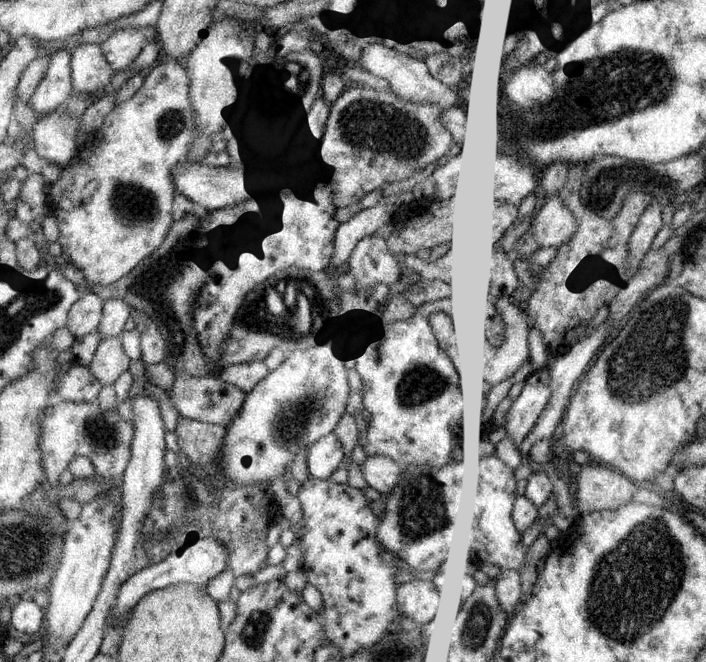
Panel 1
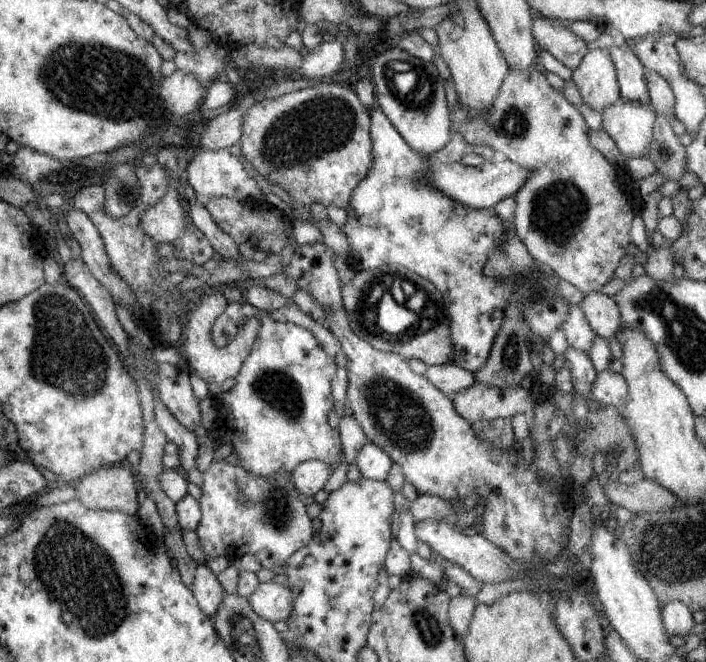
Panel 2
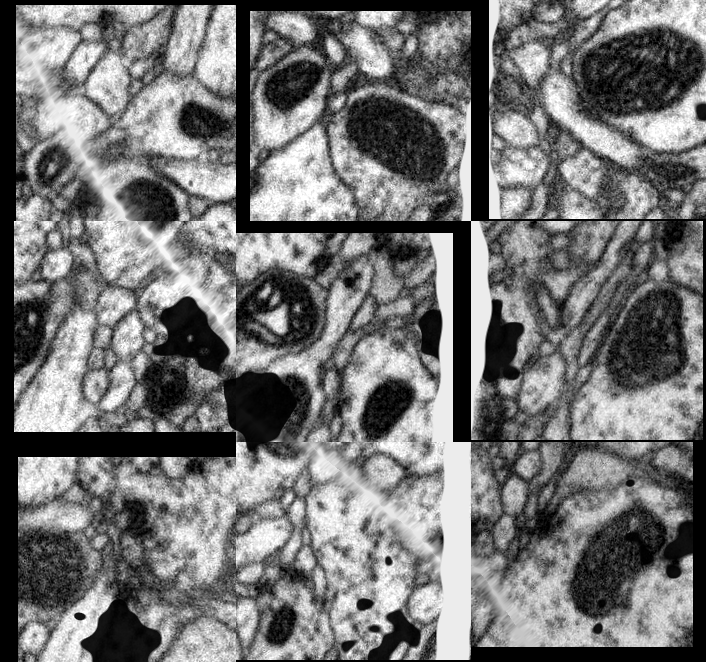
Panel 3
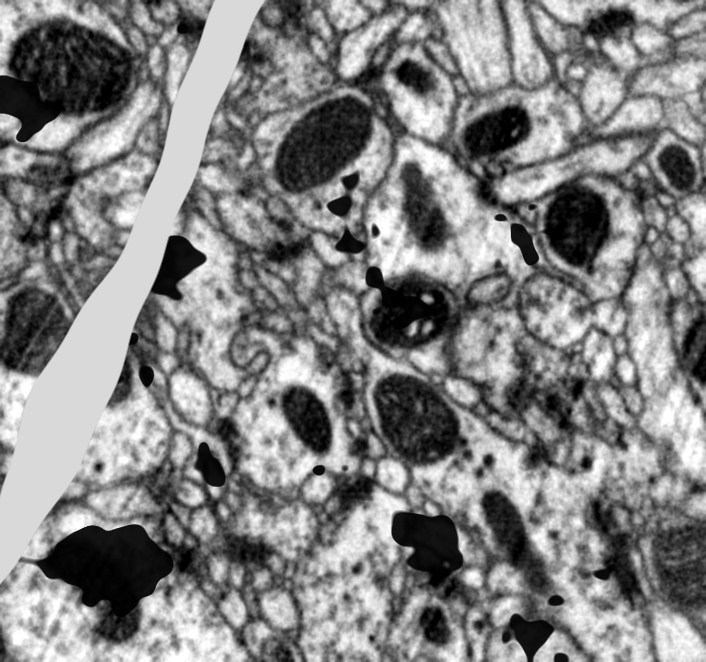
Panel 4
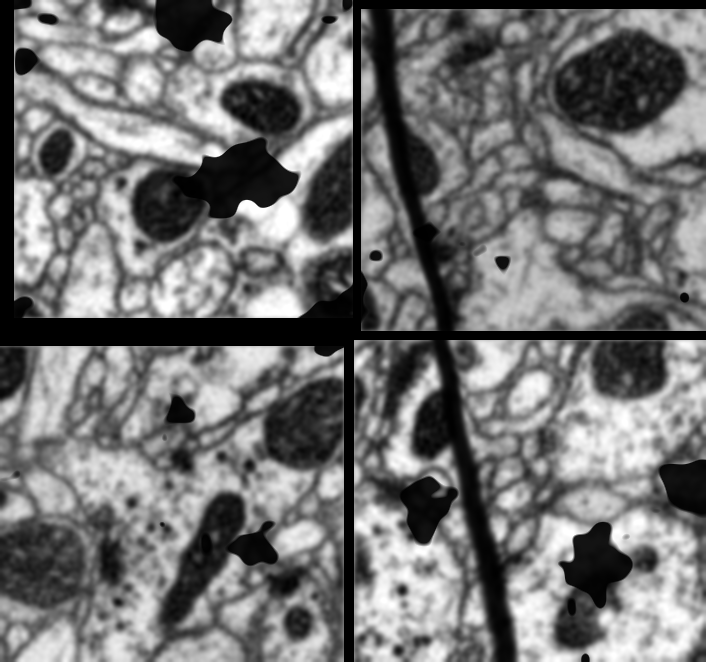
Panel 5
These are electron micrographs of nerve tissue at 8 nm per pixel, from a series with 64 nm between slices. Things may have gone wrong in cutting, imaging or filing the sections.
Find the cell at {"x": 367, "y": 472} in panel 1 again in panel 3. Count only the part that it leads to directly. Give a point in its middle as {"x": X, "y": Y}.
{"x": 387, "y": 473}

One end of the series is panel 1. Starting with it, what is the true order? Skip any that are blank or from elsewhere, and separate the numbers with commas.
1, 2, 3, 4, 5

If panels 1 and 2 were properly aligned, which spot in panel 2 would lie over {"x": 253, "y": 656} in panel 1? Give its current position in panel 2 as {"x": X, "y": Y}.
{"x": 435, "y": 658}

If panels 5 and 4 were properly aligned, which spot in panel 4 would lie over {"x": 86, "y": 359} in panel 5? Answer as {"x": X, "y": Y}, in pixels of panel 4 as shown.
{"x": 629, "y": 352}

